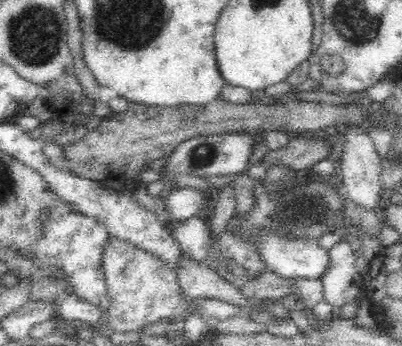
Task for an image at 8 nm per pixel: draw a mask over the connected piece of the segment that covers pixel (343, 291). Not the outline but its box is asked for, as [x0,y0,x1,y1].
[320,238,361,309]

